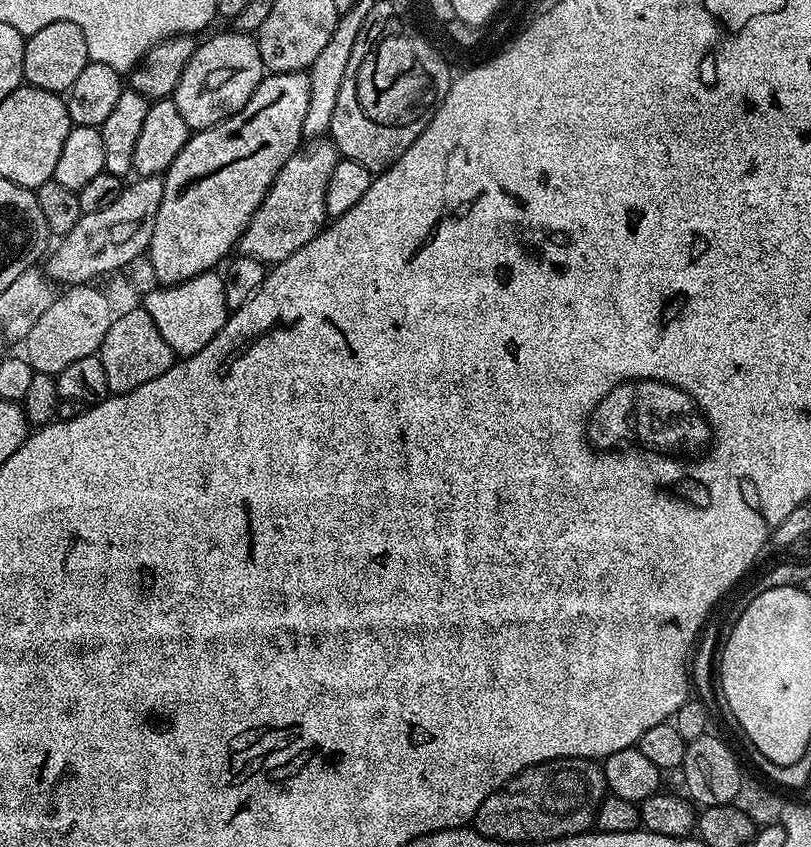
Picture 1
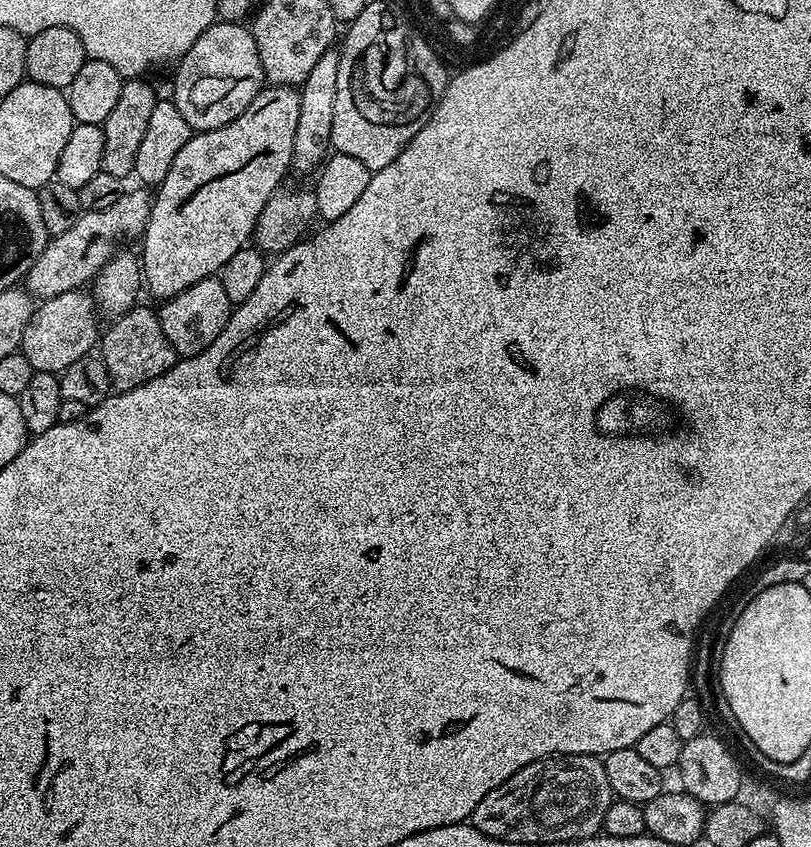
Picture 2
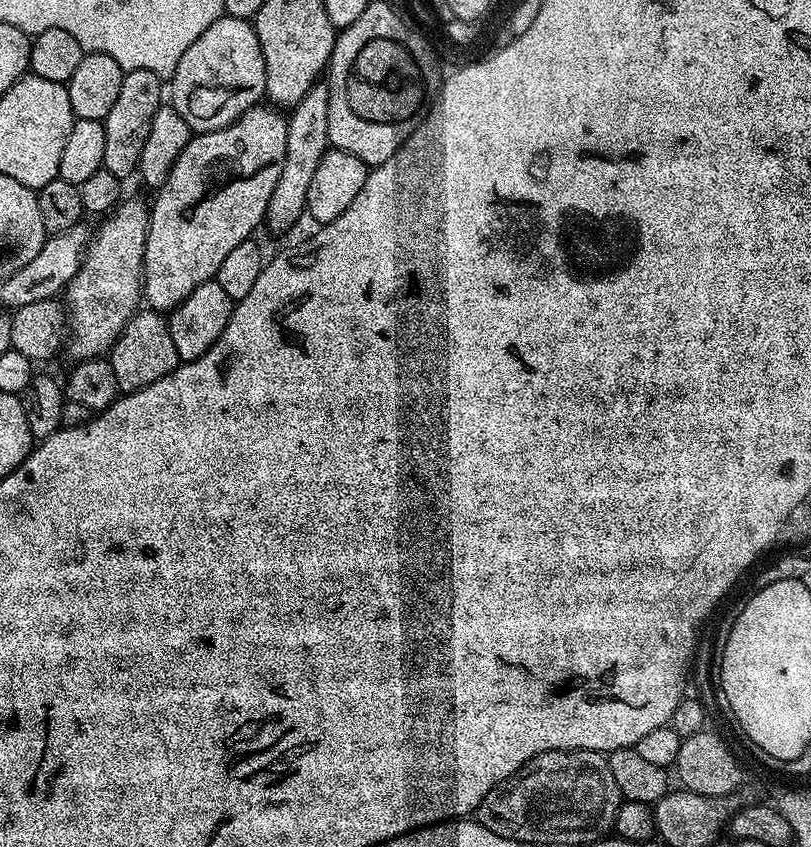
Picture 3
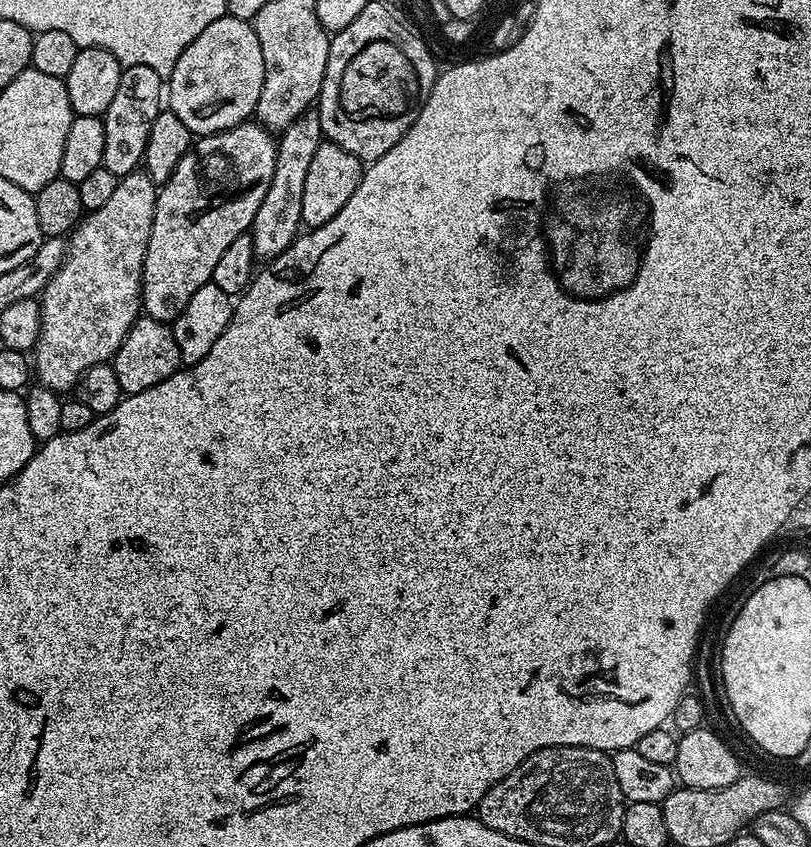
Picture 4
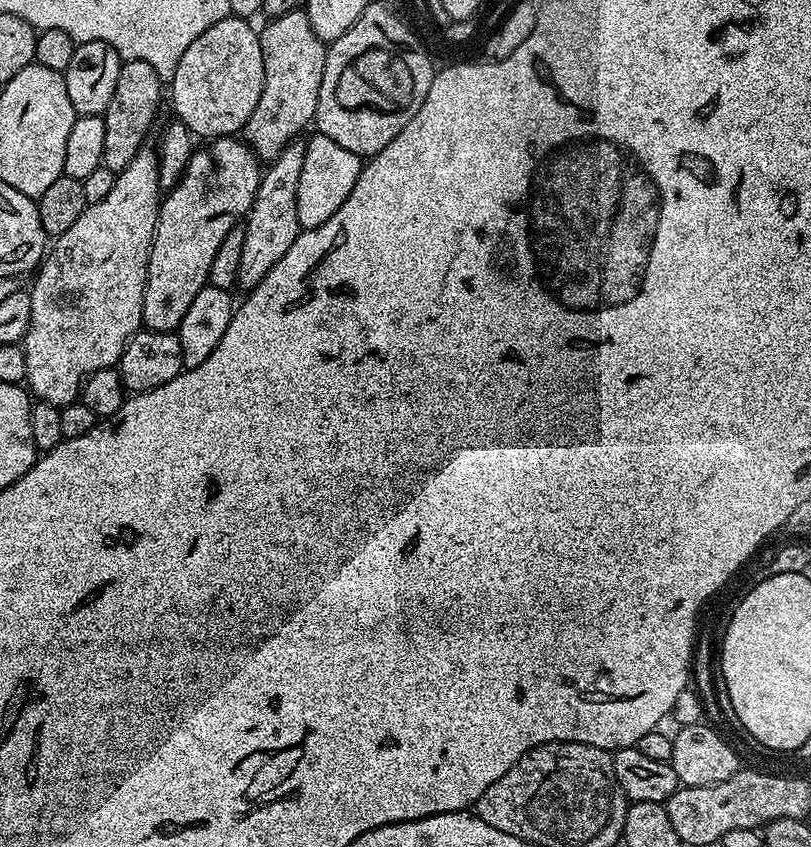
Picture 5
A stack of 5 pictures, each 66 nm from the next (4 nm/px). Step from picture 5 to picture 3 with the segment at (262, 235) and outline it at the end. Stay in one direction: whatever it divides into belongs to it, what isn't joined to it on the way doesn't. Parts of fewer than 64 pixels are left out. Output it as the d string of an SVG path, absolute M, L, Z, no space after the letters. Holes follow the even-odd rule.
M318 82L306 90L302 102L298 102L287 113L288 129L286 130L286 158L282 162L282 174L274 186L274 194L270 194L268 209L264 215L266 228L272 232L288 232L305 215L308 203L306 194L310 190L310 178L314 178L314 170L318 162L330 150L330 94L328 85Z

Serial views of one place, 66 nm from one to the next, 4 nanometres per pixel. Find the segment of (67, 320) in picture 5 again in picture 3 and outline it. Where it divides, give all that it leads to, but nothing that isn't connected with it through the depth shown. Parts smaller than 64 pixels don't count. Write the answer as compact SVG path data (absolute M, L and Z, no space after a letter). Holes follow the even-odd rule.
M121 199L105 219L109 220L89 239L78 274L74 274L66 289L66 316L70 321L66 352L68 348L71 359L76 362L103 357L142 304L144 247L150 208L140 200L128 199Z

